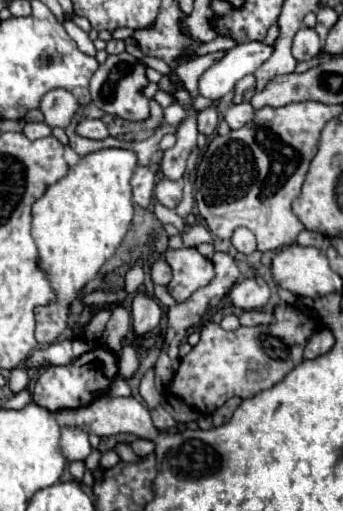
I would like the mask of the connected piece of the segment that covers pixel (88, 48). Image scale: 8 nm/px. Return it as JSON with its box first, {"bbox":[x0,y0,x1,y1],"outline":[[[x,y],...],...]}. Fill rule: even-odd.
{"bbox":[64,22,96,56],"outline":[[[64,22],[64,28],[66,28],[66,32],[70,34],[70,38],[78,44],[78,48],[84,52],[84,54],[88,54],[88,56],[96,56],[96,48],[94,48],[94,44],[92,44],[92,40],[90,40],[90,36],[86,34],[86,32],[82,32],[74,22]]]}

